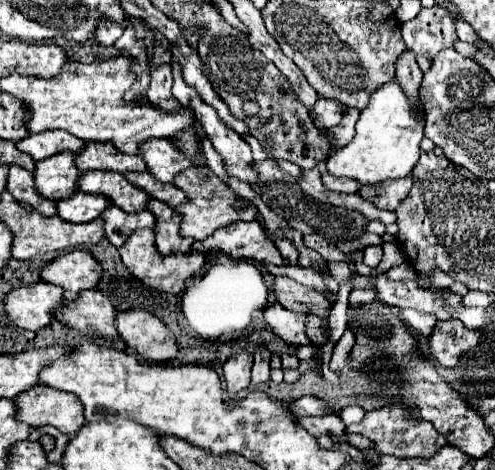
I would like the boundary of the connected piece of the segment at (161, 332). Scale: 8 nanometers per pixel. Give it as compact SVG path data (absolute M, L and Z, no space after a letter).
M125 310L119 312L115 318L115 328L121 336L121 340L127 344L127 348L135 350L139 354L141 360L149 362L149 364L157 364L157 362L169 362L177 356L177 344L175 338L171 336L169 328L151 312L145 310Z

